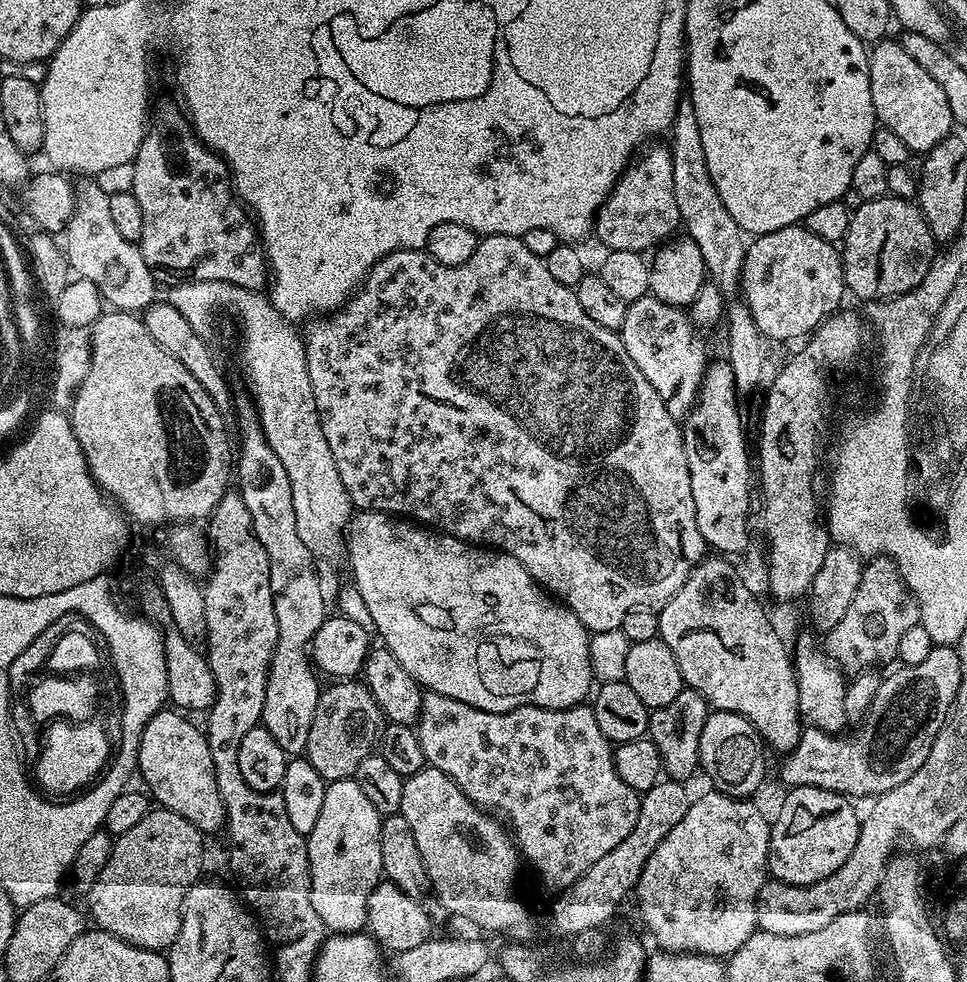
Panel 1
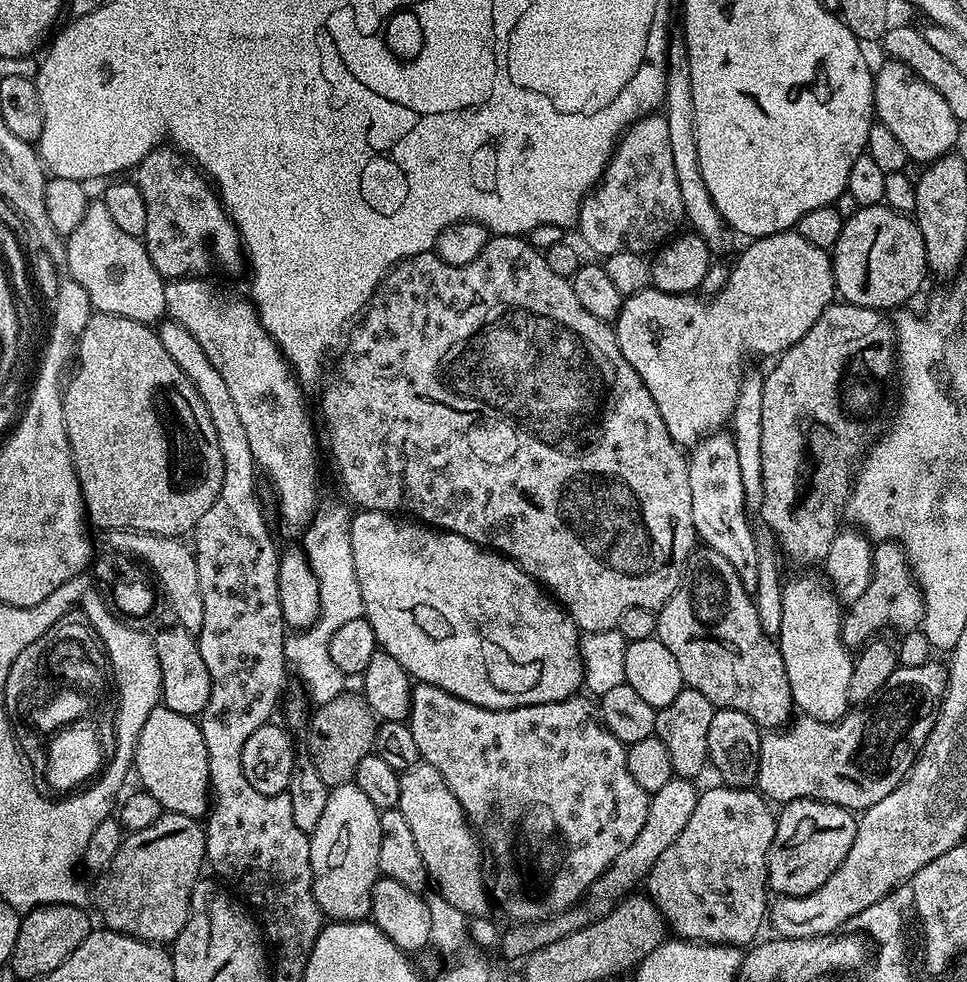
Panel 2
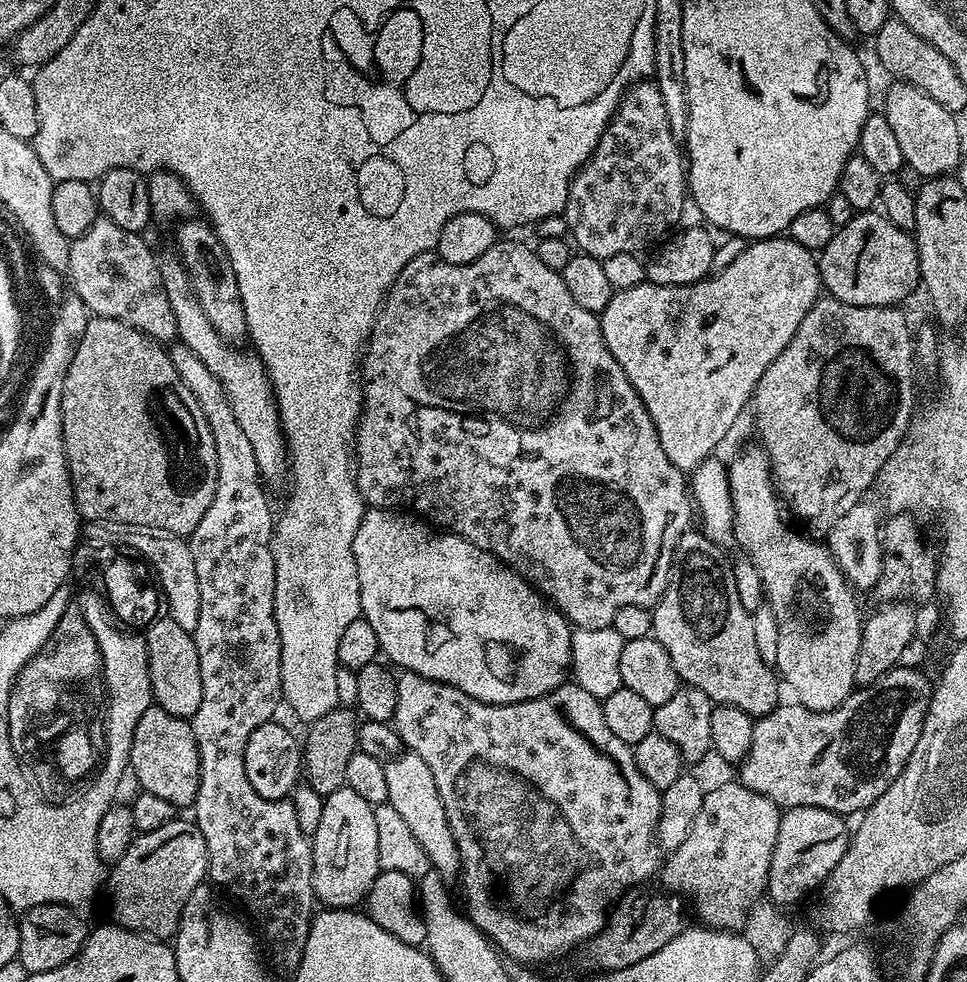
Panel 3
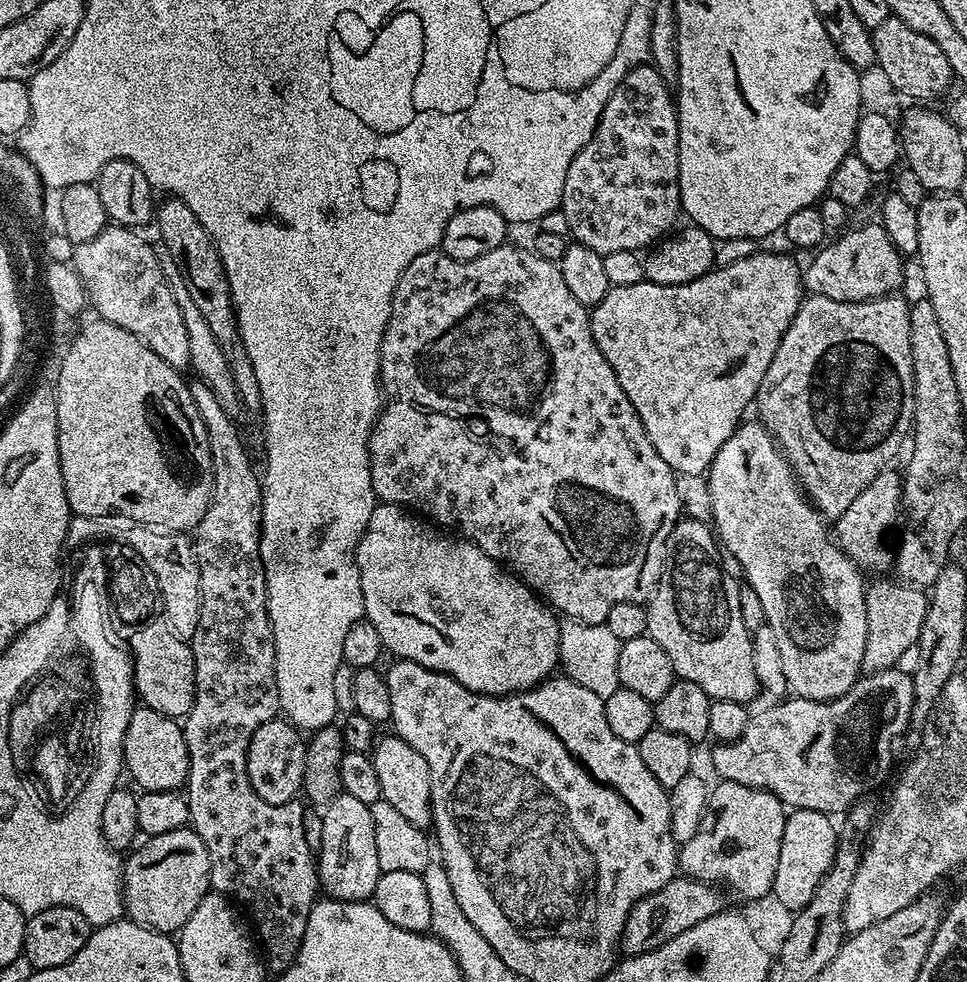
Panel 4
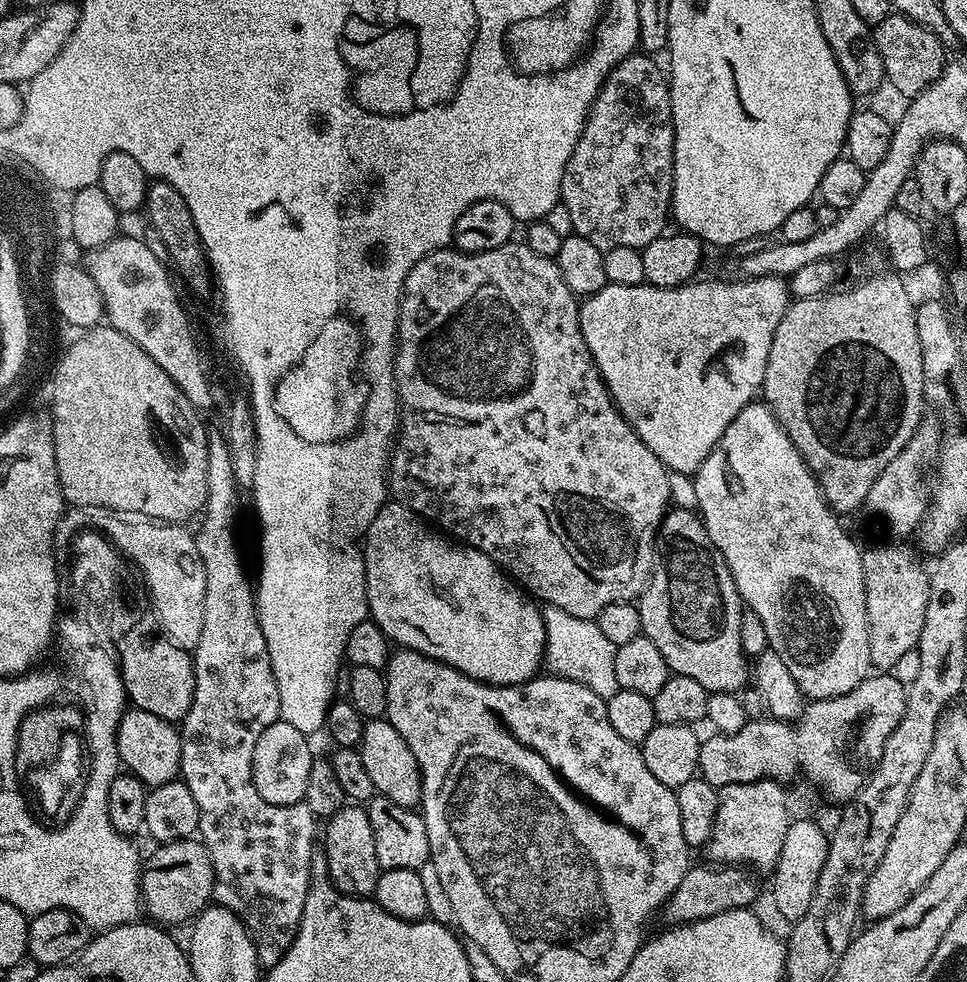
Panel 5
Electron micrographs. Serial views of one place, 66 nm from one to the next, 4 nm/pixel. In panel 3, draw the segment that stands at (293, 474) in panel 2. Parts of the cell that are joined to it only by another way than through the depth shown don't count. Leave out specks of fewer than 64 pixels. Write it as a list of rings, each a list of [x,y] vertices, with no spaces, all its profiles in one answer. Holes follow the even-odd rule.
[[[179,262],[165,263],[164,285],[166,298],[170,298],[170,310],[174,310],[176,335],[179,343],[190,346],[199,360],[222,382],[222,390],[226,390],[226,398],[230,398],[230,406],[234,409],[234,418],[238,418],[238,426],[246,433],[250,447],[254,450],[254,458],[258,462],[258,470],[265,481],[276,480],[287,473],[290,468],[288,443],[284,441],[284,430],[280,426],[280,411],[276,408],[276,395],[272,393],[272,382],[268,379],[268,371],[264,368],[259,356],[251,351],[239,352],[239,347],[223,340],[207,320],[202,306],[196,300],[195,294],[185,275],[185,268]]]

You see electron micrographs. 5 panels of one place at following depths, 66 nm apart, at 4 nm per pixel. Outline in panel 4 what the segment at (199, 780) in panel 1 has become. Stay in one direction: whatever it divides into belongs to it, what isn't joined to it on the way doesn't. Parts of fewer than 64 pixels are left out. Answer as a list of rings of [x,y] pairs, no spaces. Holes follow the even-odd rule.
[[[137,706],[132,711],[130,726],[126,726],[124,743],[124,766],[127,775],[132,775],[131,783],[145,792],[154,790],[183,789],[188,782],[190,758],[186,750],[184,729],[179,719],[164,716],[158,710]]]

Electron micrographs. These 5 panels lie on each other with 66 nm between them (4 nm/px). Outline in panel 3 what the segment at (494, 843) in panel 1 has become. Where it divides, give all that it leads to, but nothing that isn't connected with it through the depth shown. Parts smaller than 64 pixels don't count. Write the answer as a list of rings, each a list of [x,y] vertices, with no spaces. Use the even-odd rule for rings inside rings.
[[[405,750],[387,761],[384,769],[388,803],[394,806],[394,810],[398,810],[398,814],[406,821],[406,826],[410,826],[410,831],[414,838],[418,838],[422,850],[426,850],[435,872],[445,878],[451,878],[455,872],[457,875],[461,871],[460,851],[456,849],[456,840],[452,837],[444,803],[436,789],[434,774],[430,774],[430,766],[426,766],[418,754]]]

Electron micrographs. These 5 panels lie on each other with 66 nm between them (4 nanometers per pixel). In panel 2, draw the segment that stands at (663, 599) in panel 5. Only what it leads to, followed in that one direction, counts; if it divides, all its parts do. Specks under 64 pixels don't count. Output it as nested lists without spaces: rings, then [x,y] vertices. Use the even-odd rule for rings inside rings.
[[[700,546],[688,557],[674,594],[658,610],[656,636],[674,654],[678,670],[682,670],[685,685],[698,694],[706,694],[717,709],[729,708],[746,714],[761,729],[783,728],[793,719],[794,705],[786,666],[782,662],[780,645],[766,635],[760,625],[755,599],[742,586],[734,566],[713,548]]]

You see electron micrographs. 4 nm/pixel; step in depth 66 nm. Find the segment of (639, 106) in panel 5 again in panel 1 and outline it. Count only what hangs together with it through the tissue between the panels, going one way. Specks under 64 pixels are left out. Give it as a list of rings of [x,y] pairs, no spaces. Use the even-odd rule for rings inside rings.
[[[664,146],[647,148],[624,169],[620,181],[596,213],[594,236],[605,244],[605,249],[634,250],[644,254],[647,248],[652,250],[664,244],[673,235],[671,232],[681,227],[669,149]]]

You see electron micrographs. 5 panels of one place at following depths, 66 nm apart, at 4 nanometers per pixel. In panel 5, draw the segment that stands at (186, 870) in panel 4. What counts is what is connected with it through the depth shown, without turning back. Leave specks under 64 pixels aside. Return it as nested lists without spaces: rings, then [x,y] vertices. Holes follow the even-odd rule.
[[[199,839],[172,840],[168,844],[161,844],[153,847],[152,857],[147,857],[140,873],[140,899],[143,911],[148,912],[147,919],[160,926],[168,924],[184,924],[196,919],[201,910],[209,907],[212,900],[212,883],[214,874],[212,873],[212,863],[208,857],[208,852]]]

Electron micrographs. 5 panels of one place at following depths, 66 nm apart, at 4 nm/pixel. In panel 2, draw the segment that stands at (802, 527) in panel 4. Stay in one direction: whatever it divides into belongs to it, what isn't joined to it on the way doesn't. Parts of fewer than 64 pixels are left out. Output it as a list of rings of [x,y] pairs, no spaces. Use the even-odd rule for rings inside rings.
[[[820,574],[785,579],[780,593],[782,626],[778,643],[795,711],[832,724],[850,710],[848,695],[854,656],[840,633],[842,605],[832,585]]]

